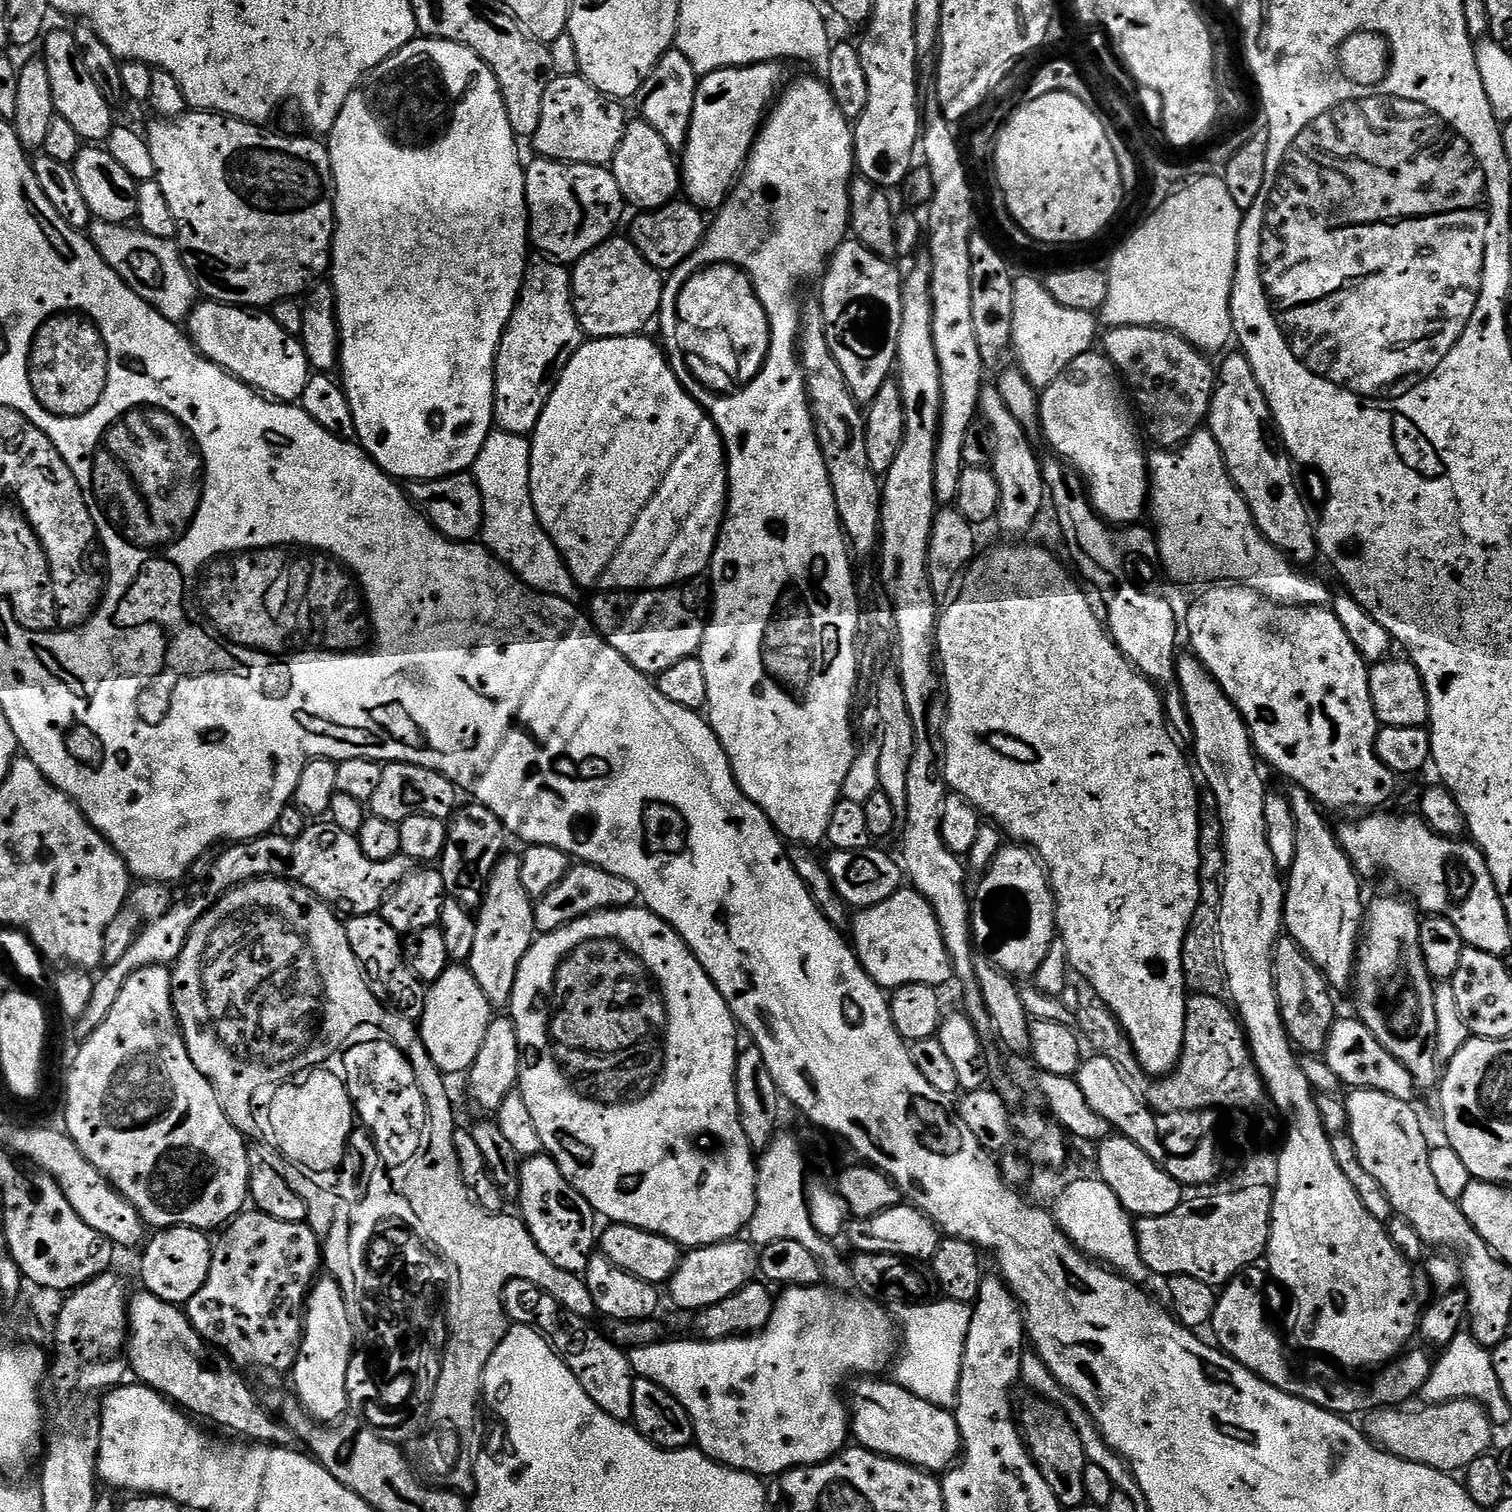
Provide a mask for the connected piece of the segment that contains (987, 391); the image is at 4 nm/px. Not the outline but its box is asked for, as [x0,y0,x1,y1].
[979,386,1046,537]

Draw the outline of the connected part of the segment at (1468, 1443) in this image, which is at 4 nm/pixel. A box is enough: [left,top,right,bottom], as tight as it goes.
[1362,1400,1494,1474]

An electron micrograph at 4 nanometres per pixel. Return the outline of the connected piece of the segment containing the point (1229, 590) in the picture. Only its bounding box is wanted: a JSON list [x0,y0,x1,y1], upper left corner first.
[1188,582,1397,810]

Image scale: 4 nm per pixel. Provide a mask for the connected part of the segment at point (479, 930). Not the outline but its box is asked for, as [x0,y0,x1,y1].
[466,854,536,1010]

